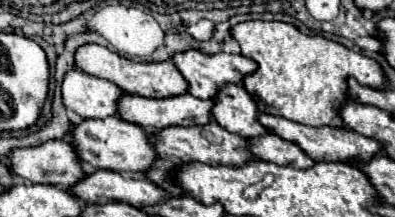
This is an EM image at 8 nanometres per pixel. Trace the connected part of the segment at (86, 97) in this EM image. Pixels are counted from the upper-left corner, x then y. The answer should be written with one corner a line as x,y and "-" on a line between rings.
70,69
62,81
62,103
84,119
116,115
116,99
124,91
114,83

